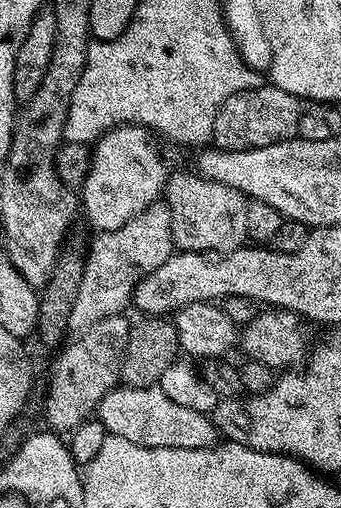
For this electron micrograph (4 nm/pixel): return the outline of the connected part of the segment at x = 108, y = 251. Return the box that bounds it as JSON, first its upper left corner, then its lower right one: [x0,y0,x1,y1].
[68,202,175,333]

